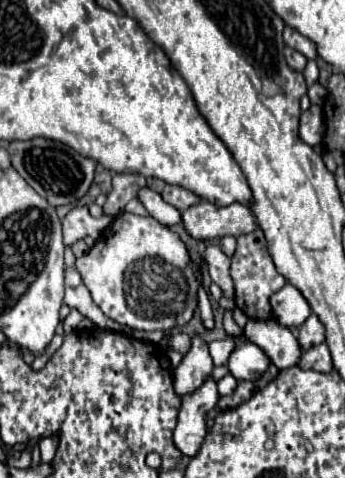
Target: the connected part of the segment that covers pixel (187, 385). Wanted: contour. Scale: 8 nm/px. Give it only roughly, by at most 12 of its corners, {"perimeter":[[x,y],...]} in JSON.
{"perimeter":[[194,336],[174,368],[176,394],[192,394],[212,374],[208,344]]}

